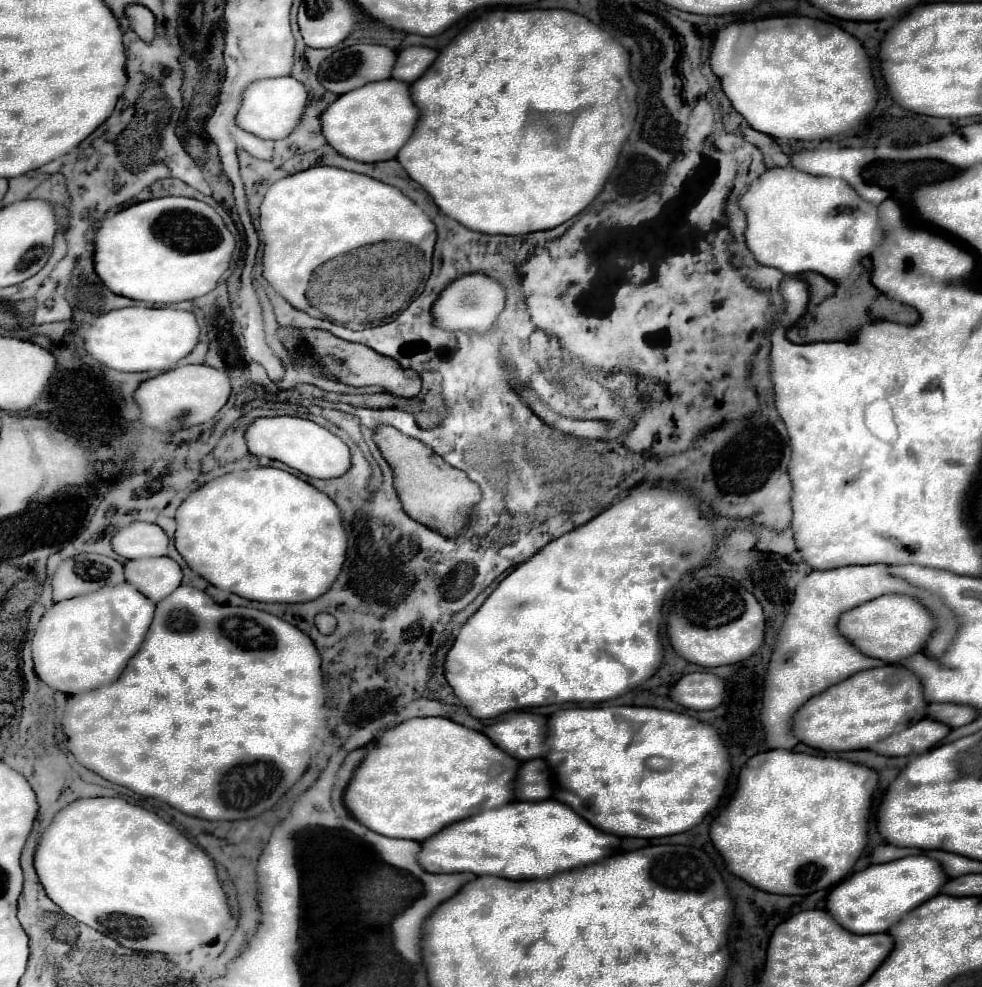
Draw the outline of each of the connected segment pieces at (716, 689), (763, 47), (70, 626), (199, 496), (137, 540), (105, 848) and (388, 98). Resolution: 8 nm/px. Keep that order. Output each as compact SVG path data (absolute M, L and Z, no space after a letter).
M713 673L683 675L671 689L671 699L693 711L709 711L723 703L725 681Z
M789 15L789 17L769 17L769 19L757 19L757 21L737 21L737 23L727 25L725 29L721 29L717 33L717 39L713 43L711 69L721 79L721 87L725 91L725 95L731 99L733 107L747 119L747 123L753 129L767 133L771 137L799 139L799 141L829 141L833 137L843 137L843 135L847 135L847 131L855 133L861 125L865 125L869 115L877 107L877 101L879 101L877 83L871 75L873 73L871 71L871 57L867 55L863 45L853 35L849 35L847 31L837 27L835 23L827 23L827 21L819 21L819 19L811 19L811 17L791 17Z
M129 583L115 585L115 589L103 589L103 593L89 593L87 597L75 597L71 601L55 603L43 615L39 631L33 639L35 673L49 687L67 695L77 695L117 681L123 669L127 667L129 659L139 651L145 633L153 621L153 613L155 613L155 603L147 601L147 597L143 597L143 593L139 593Z
M273 467L223 475L191 493L177 509L175 547L211 585L261 603L307 603L325 595L347 561L347 531L339 507L307 481Z
M131 523L115 533L111 545L115 553L125 559L165 557L169 537L155 523Z
M97 797L97 799L79 799L75 803L71 803L67 809L59 811L59 815L55 817L55 821L47 827L47 831L43 833L43 839L35 851L35 871L39 875L41 885L47 889L47 895L59 905L63 907L63 911L71 917L75 917L77 921L113 937L117 943L121 943L127 949L133 951L149 951L149 953L191 953L197 947L203 945L211 945L215 943L221 935L229 935L233 933L233 927L229 927L229 923L233 923L233 915L231 915L231 907L229 907L229 897L223 889L223 883L219 881L217 875L217 867L215 861L195 843L191 843L175 825L167 823L165 819L161 819L157 813L147 811L139 805L131 805L121 797Z
M395 79L367 83L351 93L341 95L329 109L321 115L323 135L331 147L335 147L343 157L377 163L395 159L399 149L413 135L419 119L419 109L411 101L409 85Z

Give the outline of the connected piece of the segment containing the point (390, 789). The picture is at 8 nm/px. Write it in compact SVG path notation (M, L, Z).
M409 719L387 731L367 753L345 791L345 803L369 829L421 843L455 821L513 803L519 765L487 735L451 719Z

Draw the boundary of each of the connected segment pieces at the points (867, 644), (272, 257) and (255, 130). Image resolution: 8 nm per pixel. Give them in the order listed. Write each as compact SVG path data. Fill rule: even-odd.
M881 595L873 601L855 607L839 619L839 631L863 653L885 663L899 663L911 655L923 653L935 629L935 617L929 609L909 595Z
M311 167L307 171L289 175L277 183L273 183L261 203L261 231L265 241L265 255L263 255L263 277L269 281L269 285L285 297L293 307L319 317L319 319L331 319L335 317L337 305L343 303L343 295L337 297L337 303L333 303L333 315L327 315L319 311L311 301L307 299L307 289L311 283L311 277L315 269L339 255L345 255L353 249L373 245L379 241L405 241L411 245L419 245L419 249L427 249L427 253L433 253L437 231L433 221L425 215L423 209L419 209L401 189L387 185L383 181L377 181L363 173L345 171L339 167Z
M293 77L257 81L255 85L249 85L243 93L243 105L237 113L237 125L261 139L273 139L273 141L285 139L299 125L307 101L309 101L309 91L305 89L303 83L299 83Z

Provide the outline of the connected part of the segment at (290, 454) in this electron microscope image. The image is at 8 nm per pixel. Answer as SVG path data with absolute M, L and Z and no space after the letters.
M259 417L247 429L247 447L257 457L277 459L307 477L335 479L351 469L349 447L329 429L301 417Z

